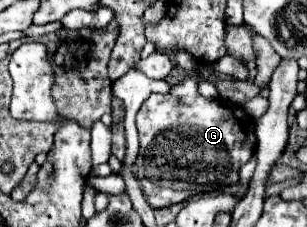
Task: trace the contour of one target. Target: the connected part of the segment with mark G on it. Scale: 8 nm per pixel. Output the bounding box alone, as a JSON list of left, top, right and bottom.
[135,79,257,207]

